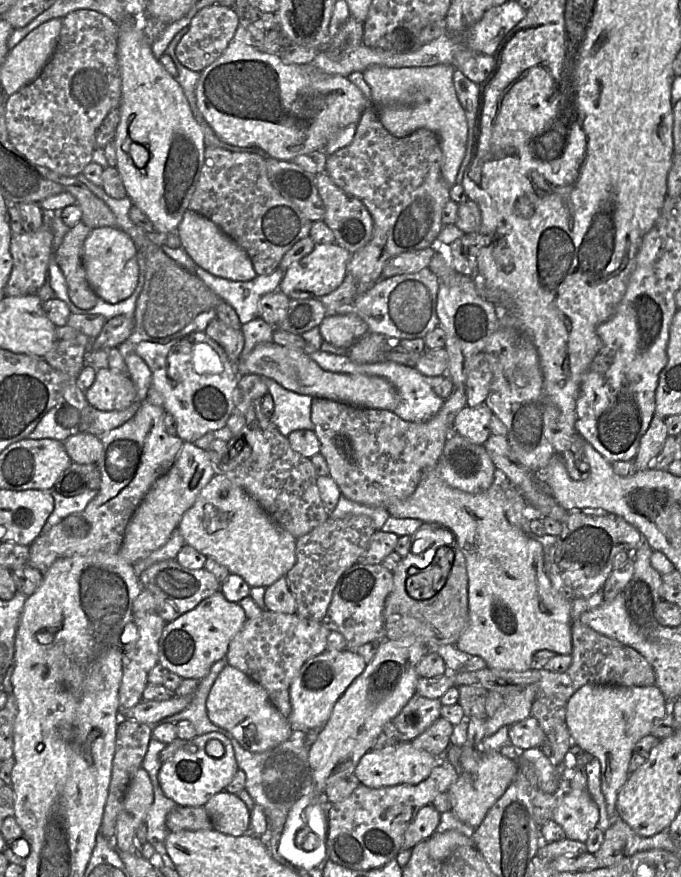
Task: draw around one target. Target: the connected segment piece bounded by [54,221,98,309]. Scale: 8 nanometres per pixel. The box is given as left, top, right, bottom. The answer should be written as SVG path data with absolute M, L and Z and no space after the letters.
M83 221L78 222L69 228L54 252L54 259L65 277L69 297L81 309L92 308L98 298L86 279L83 266L84 242L91 230Z

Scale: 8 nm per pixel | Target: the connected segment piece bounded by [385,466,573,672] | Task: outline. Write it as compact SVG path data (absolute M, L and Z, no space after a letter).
M438 467L431 468L425 472L421 481L419 482L414 493L398 502L392 502L388 505L386 510L389 515L394 518L415 518L423 521L424 523L438 524L447 528L451 531L458 543L459 548L463 552L466 559L467 574L468 574L468 599L469 599L469 624L466 630L458 639L455 646L469 654L477 655L482 657L486 661L486 665L490 669L495 670L510 670L516 672L525 672L530 669L533 669L535 666L534 654L536 651L541 649L548 649L556 654L570 655L573 650L572 643L572 617L571 617L571 606L572 601L565 598L560 592L558 592L553 586L552 583L545 571L544 559L543 559L543 547L542 544L534 539L532 536L524 533L519 528L512 525L505 513L504 509L504 489L505 484L509 484L507 480L503 481L503 484L500 480L496 480L489 489L479 492L479 493L468 493L462 490L450 487L447 485L440 476Z

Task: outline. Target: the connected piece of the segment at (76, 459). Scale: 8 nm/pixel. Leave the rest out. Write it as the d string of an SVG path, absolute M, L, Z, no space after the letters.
M74 431L63 445L71 461L77 464L97 464L102 454L101 438L85 431Z

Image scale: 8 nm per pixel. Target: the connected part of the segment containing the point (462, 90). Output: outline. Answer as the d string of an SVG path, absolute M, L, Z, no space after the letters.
M457 69L454 71L454 74L453 74L453 84L454 84L454 88L455 88L458 100L460 101L460 103L461 103L463 109L464 109L466 119L467 119L467 124L468 124L467 148L466 148L465 156L463 158L463 162L461 163L461 165L459 167L459 168L461 168L462 165L464 164L464 162L465 161L470 162L471 157L472 157L472 147L473 147L473 142L474 142L474 137L475 137L475 126L476 126L477 115L478 115L480 84L477 84L476 82L473 82L468 77L466 77L464 73L462 73L460 70L457 70Z

